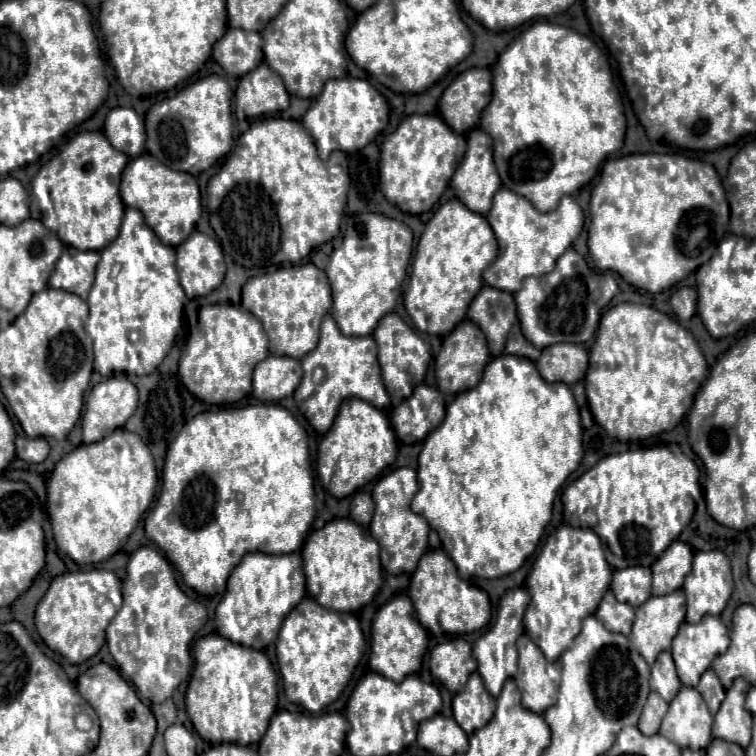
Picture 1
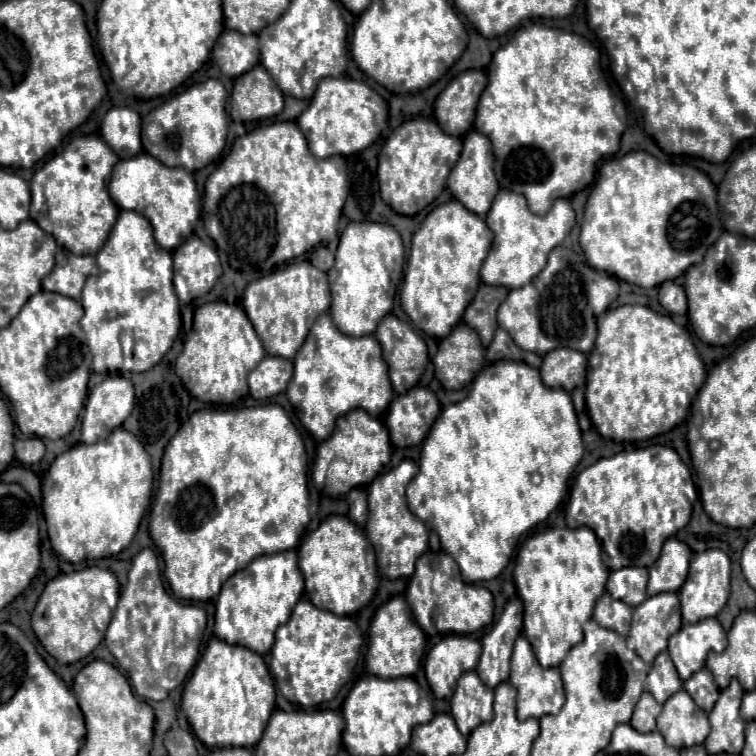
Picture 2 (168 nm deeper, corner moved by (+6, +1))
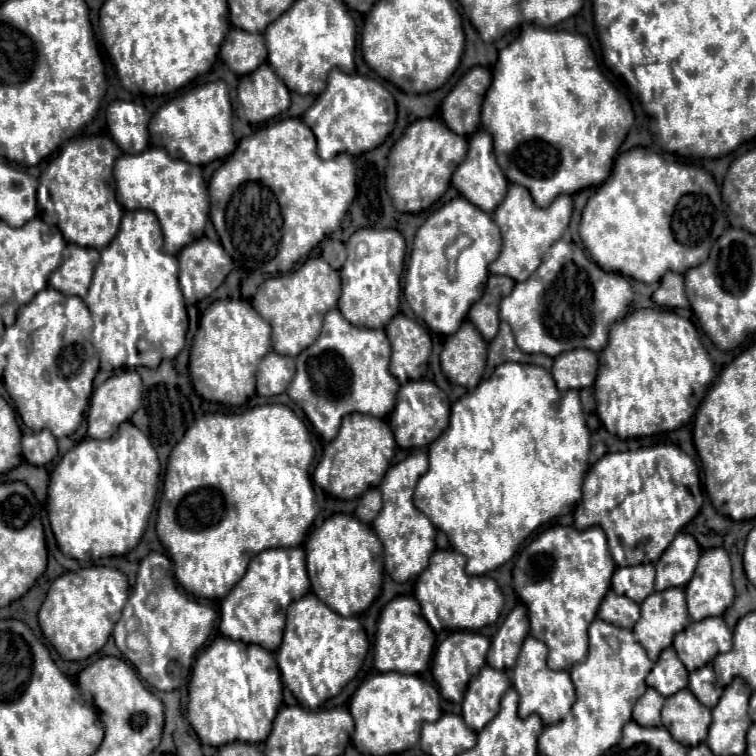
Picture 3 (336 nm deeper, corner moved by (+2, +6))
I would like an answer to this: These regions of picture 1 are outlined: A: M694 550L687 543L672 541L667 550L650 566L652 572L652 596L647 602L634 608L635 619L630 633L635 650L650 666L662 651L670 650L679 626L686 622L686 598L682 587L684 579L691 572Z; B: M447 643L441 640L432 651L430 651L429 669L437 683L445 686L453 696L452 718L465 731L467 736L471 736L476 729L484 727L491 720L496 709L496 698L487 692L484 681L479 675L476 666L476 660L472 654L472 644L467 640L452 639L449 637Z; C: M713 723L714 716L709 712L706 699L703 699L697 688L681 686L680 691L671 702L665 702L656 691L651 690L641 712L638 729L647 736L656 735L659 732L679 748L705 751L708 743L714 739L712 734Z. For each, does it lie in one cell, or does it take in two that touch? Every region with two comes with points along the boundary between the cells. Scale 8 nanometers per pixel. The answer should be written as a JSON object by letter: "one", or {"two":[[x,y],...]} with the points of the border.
{"A":{"two":[[681,589],[677,588],[666,594],[652,596]]},"B":{"two":[[475,672],[469,676],[462,689],[454,694]]},"C":{"two":[[668,702],[666,713],[658,731]]}}

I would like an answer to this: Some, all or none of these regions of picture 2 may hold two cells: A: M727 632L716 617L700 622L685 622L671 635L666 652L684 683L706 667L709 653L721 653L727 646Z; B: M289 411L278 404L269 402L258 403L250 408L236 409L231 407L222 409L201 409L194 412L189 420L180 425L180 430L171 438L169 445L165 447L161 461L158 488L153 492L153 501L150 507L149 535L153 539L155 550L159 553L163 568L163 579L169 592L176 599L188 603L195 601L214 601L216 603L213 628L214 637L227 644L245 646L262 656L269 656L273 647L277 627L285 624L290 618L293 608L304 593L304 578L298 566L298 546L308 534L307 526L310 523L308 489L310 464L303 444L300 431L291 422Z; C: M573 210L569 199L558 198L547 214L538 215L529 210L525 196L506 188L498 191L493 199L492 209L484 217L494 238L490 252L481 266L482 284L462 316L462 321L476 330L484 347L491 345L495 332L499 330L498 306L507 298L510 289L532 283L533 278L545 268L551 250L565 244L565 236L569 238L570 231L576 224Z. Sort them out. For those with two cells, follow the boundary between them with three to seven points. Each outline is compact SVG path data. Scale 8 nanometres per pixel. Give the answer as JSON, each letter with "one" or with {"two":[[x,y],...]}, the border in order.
{"A":"one","B":{"two":[[296,550],[292,548],[257,555],[223,583],[215,601]]},"C":{"two":[[482,283],[504,285],[509,289]]}}

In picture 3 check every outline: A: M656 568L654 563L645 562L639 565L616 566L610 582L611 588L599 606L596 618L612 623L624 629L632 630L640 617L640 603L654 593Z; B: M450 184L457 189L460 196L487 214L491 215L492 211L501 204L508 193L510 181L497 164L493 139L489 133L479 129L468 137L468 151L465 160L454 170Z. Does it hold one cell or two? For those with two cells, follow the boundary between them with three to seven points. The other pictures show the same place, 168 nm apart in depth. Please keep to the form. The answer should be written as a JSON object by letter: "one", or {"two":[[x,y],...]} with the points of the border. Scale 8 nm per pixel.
{"A":{"two":[[611,587],[614,592],[627,596],[639,604]]},"B":"one"}

